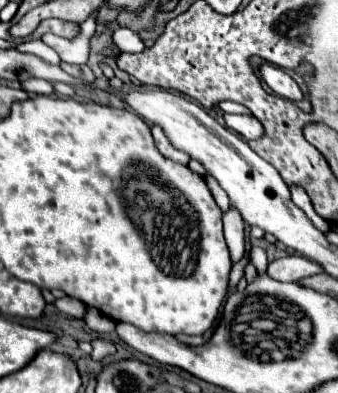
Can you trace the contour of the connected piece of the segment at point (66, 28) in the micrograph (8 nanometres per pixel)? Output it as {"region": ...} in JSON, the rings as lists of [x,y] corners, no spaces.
{"region":[[[43,20],[37,30],[27,36],[25,40],[35,40],[35,38],[41,38],[41,34],[45,32],[53,32],[57,36],[63,36],[63,38],[75,38],[79,34],[79,24],[73,24],[73,22],[67,22],[67,20]]]}

